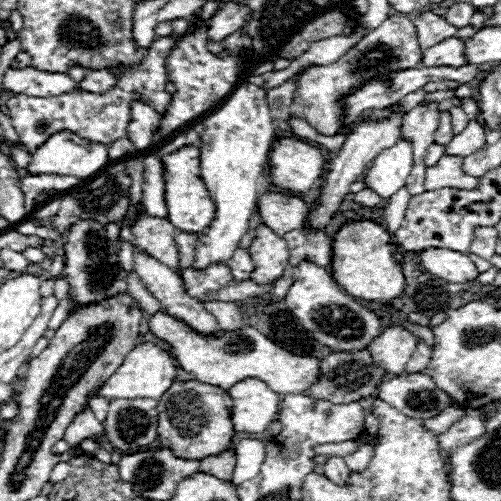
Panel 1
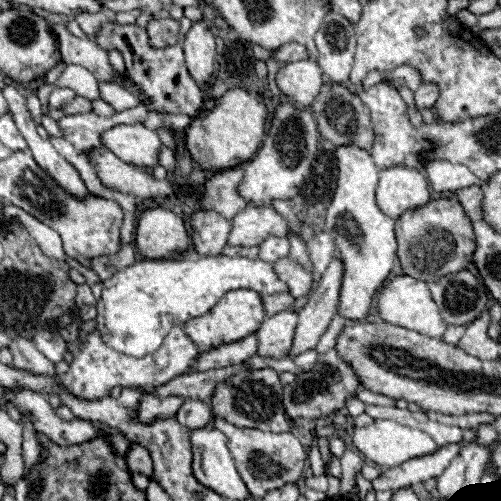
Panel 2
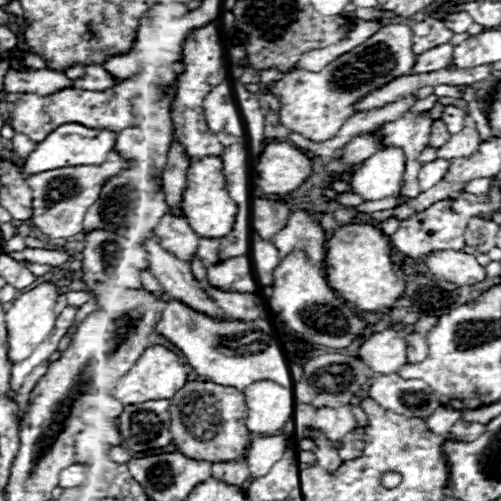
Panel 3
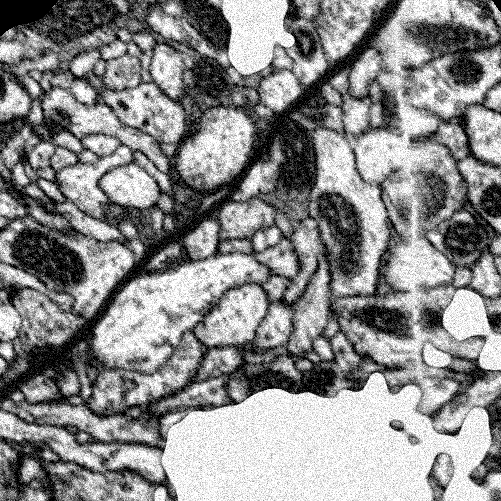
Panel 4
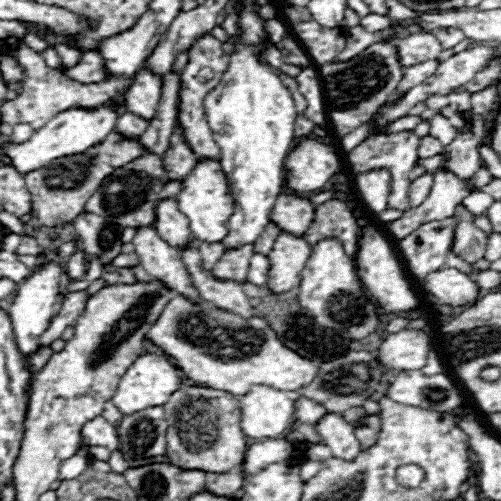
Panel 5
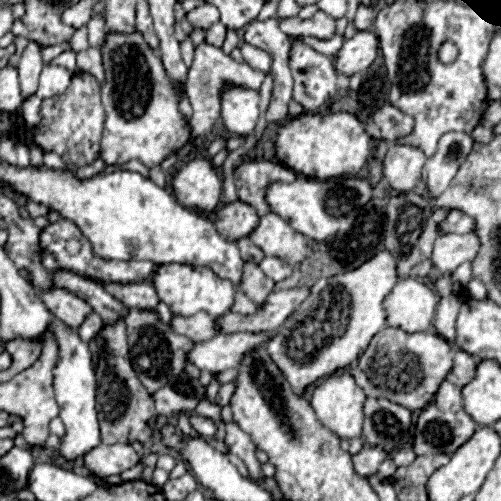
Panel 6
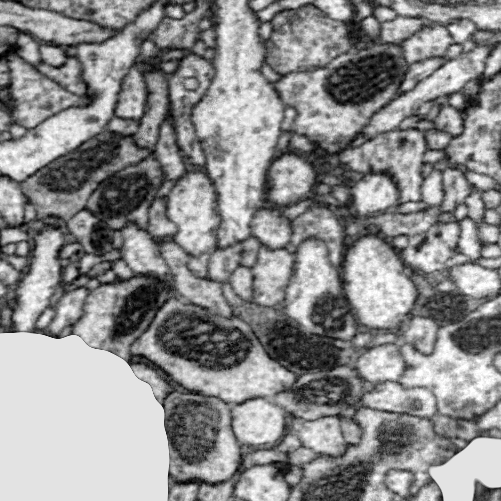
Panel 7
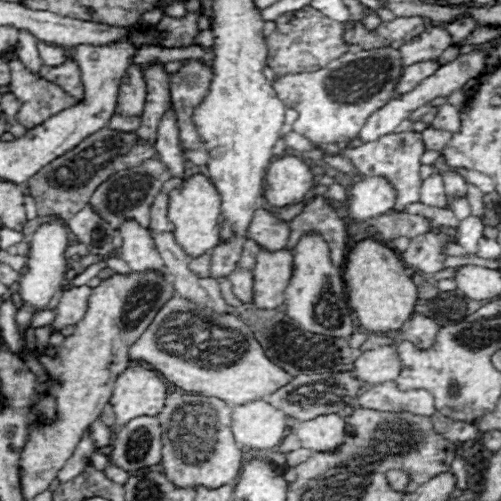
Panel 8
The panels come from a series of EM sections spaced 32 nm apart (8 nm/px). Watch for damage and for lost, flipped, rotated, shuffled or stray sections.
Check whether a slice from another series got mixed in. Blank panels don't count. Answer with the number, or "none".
none

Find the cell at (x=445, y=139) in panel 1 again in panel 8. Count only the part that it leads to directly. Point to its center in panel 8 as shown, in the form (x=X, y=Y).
(x=436, y=141)

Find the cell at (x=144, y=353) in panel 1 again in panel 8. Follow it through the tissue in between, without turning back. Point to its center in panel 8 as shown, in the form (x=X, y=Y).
(x=138, y=392)

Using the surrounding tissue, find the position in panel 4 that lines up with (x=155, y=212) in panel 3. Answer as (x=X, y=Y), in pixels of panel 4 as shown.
(x=272, y=354)

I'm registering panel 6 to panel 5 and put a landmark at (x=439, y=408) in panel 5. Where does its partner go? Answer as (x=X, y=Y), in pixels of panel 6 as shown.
(x=468, y=150)

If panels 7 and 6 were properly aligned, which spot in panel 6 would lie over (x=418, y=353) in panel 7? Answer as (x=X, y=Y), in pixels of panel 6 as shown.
(x=407, y=131)

